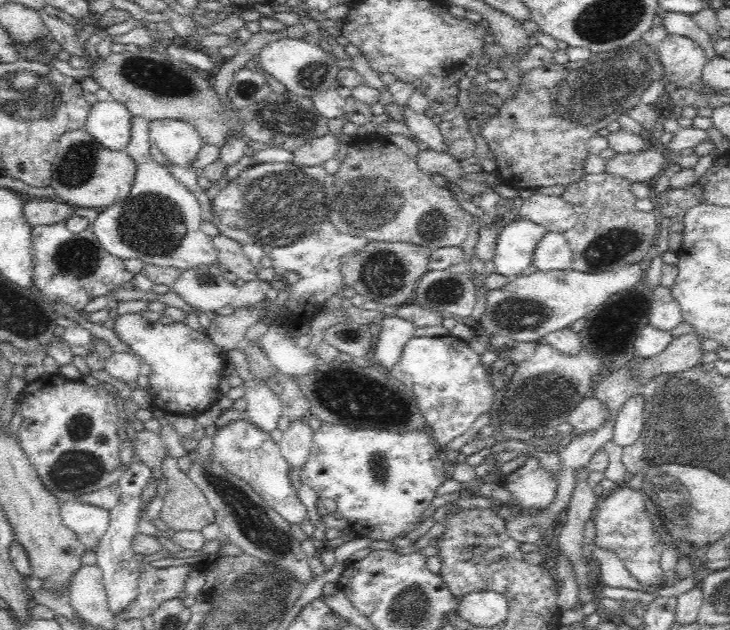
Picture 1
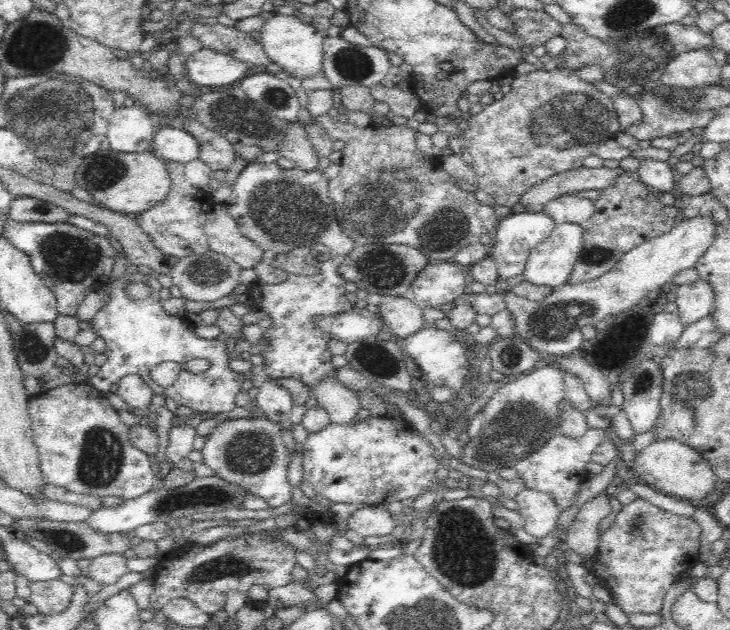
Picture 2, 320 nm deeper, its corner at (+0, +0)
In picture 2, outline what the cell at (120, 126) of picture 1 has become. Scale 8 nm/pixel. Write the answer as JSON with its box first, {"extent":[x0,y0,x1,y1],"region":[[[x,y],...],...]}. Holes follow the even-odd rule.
{"extent":[107,104,156,153],"region":[[[136,104],[113,112],[107,128],[107,140],[111,151],[116,153],[145,152],[152,150],[156,131],[147,110]]]}

